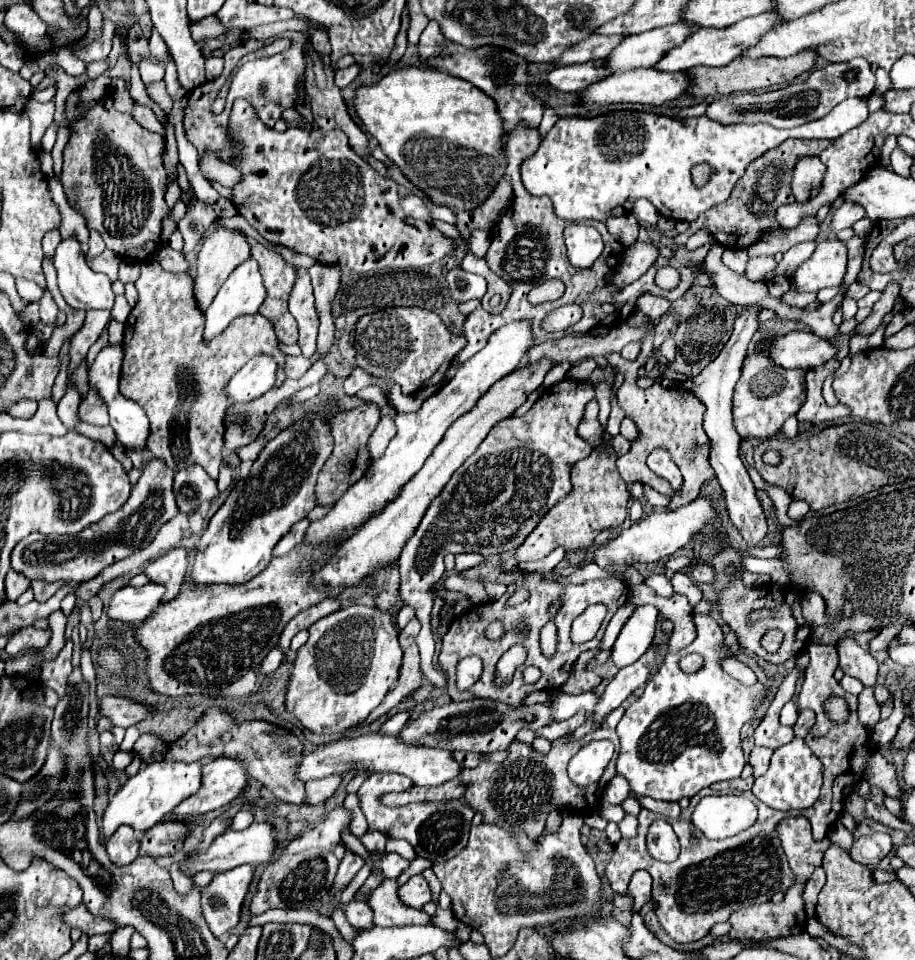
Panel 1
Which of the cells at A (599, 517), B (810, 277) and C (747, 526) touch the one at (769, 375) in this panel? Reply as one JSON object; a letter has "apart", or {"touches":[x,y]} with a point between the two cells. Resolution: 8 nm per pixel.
{"A":"apart","B":"apart","C":{"touches":[731,403]}}

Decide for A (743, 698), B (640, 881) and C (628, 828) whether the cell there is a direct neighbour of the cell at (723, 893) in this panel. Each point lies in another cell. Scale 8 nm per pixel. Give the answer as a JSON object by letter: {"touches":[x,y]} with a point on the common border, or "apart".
{"A":{"touches":[699,790]},"B":{"touches":[650,877]},"C":{"touches":[636,830]}}

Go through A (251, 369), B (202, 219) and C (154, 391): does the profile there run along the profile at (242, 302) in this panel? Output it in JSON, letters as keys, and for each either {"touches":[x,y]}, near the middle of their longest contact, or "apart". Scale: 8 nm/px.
{"A":"apart","B":"apart","C":{"touches":[225,329]}}

